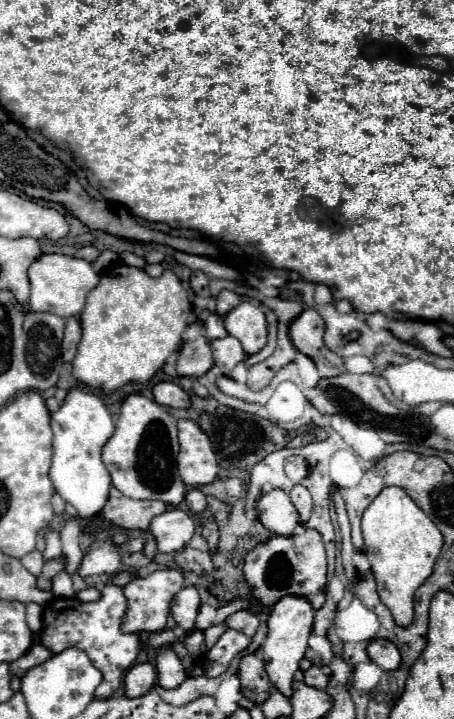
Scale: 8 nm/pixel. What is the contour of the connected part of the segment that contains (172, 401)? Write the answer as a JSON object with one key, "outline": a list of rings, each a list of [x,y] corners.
{"outline":[[[158,382],[152,388],[152,394],[160,406],[170,406],[170,408],[188,408],[190,406],[188,394],[174,382]]]}

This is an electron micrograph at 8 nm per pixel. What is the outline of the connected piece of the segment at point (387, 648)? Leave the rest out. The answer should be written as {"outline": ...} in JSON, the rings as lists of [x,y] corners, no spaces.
{"outline":[[[374,638],[368,642],[368,656],[374,664],[378,664],[386,672],[392,672],[400,666],[398,648],[390,640],[384,640],[384,638]]]}

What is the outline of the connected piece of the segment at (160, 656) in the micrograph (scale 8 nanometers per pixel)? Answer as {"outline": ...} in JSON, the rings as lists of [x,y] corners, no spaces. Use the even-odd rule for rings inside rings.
{"outline":[[[170,646],[158,648],[156,670],[158,670],[158,684],[162,688],[178,688],[188,676],[180,658],[170,650]]]}

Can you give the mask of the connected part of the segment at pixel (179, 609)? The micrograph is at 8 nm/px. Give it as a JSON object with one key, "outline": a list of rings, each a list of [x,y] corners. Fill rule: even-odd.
{"outline":[[[184,586],[172,600],[172,616],[182,630],[194,630],[194,618],[198,608],[200,598],[194,586]]]}

